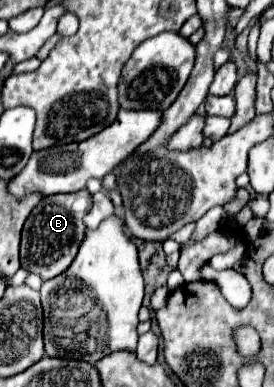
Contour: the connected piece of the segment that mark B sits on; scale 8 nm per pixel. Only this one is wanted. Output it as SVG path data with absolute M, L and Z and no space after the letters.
M88 188L78 190L74 194L54 194L54 196L42 198L40 204L30 212L28 220L24 222L22 244L20 244L22 266L28 272L38 274L42 280L50 280L62 274L64 270L68 270L86 234L84 216L92 208L90 204L92 204L92 194L88 192Z

